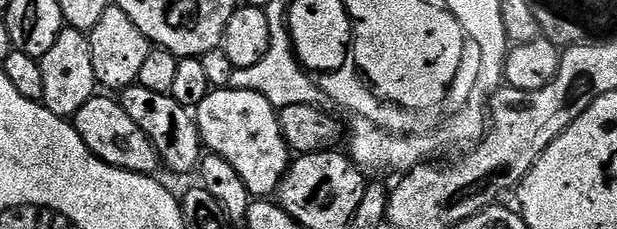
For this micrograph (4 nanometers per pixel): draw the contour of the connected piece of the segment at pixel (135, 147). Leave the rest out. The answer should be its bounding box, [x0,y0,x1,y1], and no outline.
[74,94,158,175]

